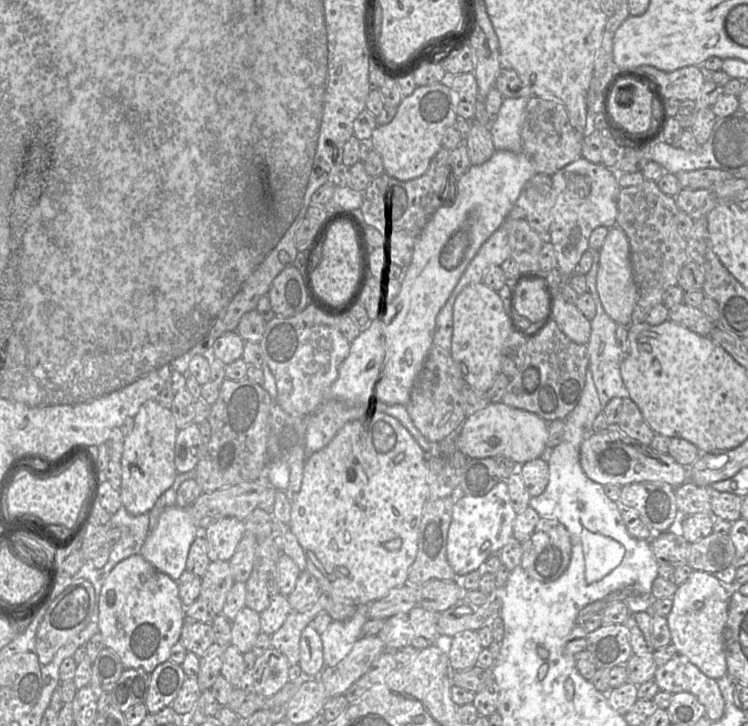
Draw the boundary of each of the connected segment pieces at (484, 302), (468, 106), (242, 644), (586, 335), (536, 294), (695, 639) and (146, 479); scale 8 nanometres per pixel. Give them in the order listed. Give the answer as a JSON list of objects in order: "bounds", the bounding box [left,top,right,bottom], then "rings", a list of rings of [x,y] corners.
[{"bounds":[452,282,517,393],"rings":[[[483,282],[465,287],[457,296],[453,308],[452,356],[468,384],[483,393],[502,372],[502,350],[510,333],[517,330],[512,312],[506,311],[498,292]]]},{"bounds":[440,72,478,119],"rings":[[[473,72],[451,74],[446,73],[440,82],[456,92],[458,118],[474,119],[478,99],[478,84]]]},{"bounds":[231,606,260,653],"rings":[[[245,606],[231,622],[231,645],[241,653],[251,651],[260,632],[259,613]]]},{"bounds":[553,295,591,345],"rings":[[[556,295],[553,305],[553,320],[559,328],[577,344],[586,345],[591,335],[591,320],[561,295]]]},{"bounds":[513,281,550,320],"rings":[[[522,281],[513,297],[515,311],[529,320],[543,320],[550,312],[548,289],[539,281]]]},{"bounds":[667,571,732,680],"rings":[[[694,571],[678,586],[671,612],[667,616],[671,644],[707,677],[718,680],[727,674],[724,630],[728,618],[732,587],[721,583],[715,575]]]},{"bounds":[119,400,179,513],"rings":[[[156,400],[145,402],[134,416],[133,429],[124,441],[119,489],[122,506],[129,513],[149,513],[160,496],[173,485],[179,474],[175,467],[175,441],[178,431],[171,410],[161,406]]]}]

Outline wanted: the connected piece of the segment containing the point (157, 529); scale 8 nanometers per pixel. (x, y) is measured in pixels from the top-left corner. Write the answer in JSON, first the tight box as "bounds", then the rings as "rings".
{"bounds":[140,505,204,581],"rings":[[[177,505],[167,507],[159,516],[156,526],[150,531],[140,554],[157,570],[177,581],[186,571],[190,547],[196,537],[202,534],[203,529],[204,526],[193,519],[188,507]]]}

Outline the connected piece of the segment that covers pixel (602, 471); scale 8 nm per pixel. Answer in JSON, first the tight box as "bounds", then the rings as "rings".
{"bounds":[580,427,688,487],"rings":[[[611,427],[594,432],[580,447],[580,464],[585,474],[594,482],[604,485],[624,486],[644,481],[664,482],[679,487],[688,481],[688,468],[676,462],[667,453],[660,453]]]}

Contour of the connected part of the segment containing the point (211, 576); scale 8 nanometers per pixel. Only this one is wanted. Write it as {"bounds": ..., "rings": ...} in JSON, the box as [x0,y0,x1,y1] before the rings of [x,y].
{"bounds":[200,561,235,615],"rings":[[[212,561],[204,576],[200,597],[215,615],[222,614],[227,595],[235,580],[228,561]]]}

